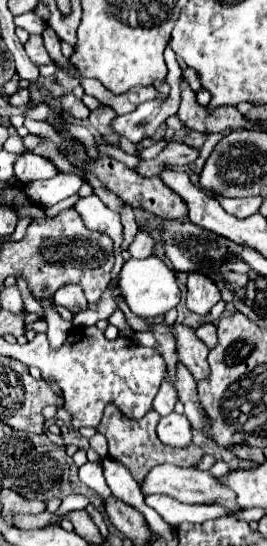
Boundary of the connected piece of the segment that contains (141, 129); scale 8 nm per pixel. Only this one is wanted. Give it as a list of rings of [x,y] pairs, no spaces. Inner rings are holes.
[[[169,46],[164,51],[164,59],[167,62],[167,68],[169,68],[167,82],[171,86],[171,98],[147,100],[139,108],[135,108],[133,112],[123,114],[123,116],[115,116],[113,122],[111,122],[111,128],[121,138],[131,140],[133,144],[139,144],[145,138],[151,138],[155,134],[155,130],[159,128],[159,124],[163,124],[169,116],[177,114],[181,68],[175,60],[175,52]]]

